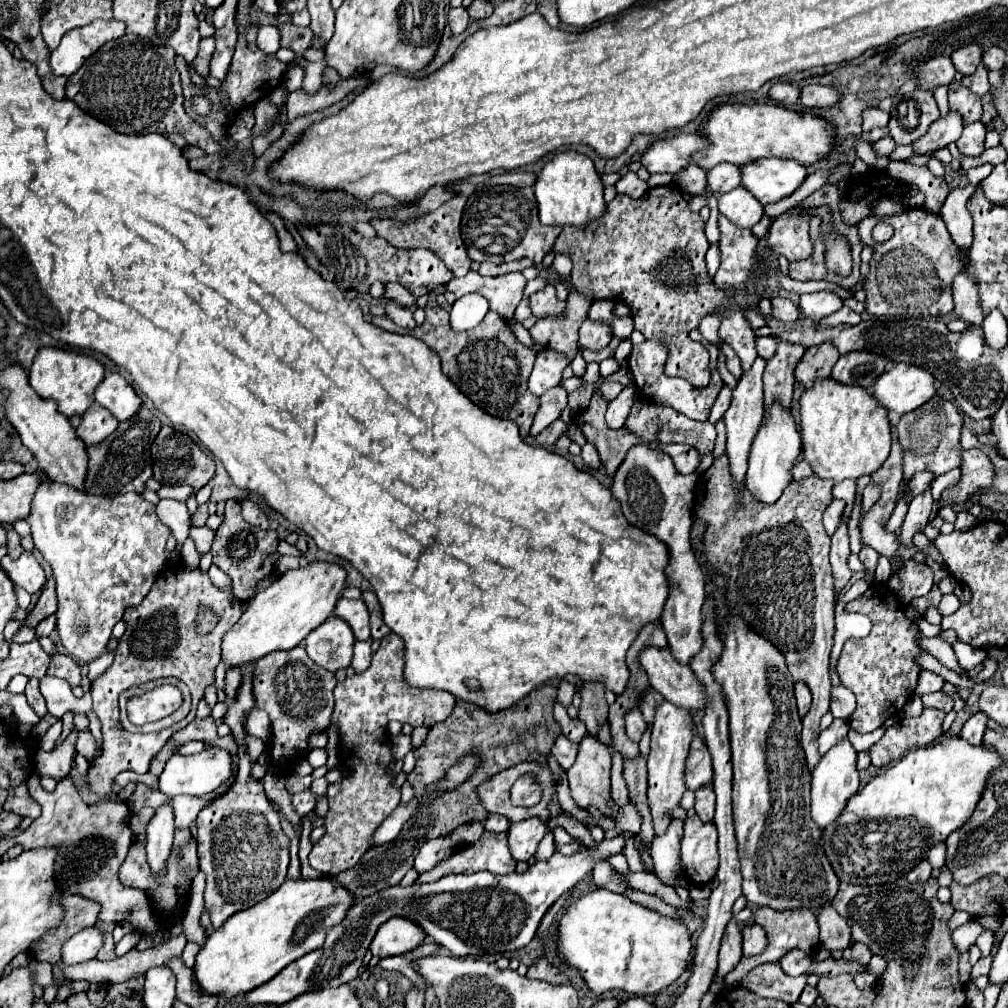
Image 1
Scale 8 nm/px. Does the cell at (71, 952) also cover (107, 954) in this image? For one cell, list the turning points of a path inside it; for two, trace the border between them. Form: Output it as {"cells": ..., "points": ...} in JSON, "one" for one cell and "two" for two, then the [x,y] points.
{"cells":"two","points":[[95,926],[103,932],[103,944],[101,945],[100,950],[98,950],[96,958]]}

